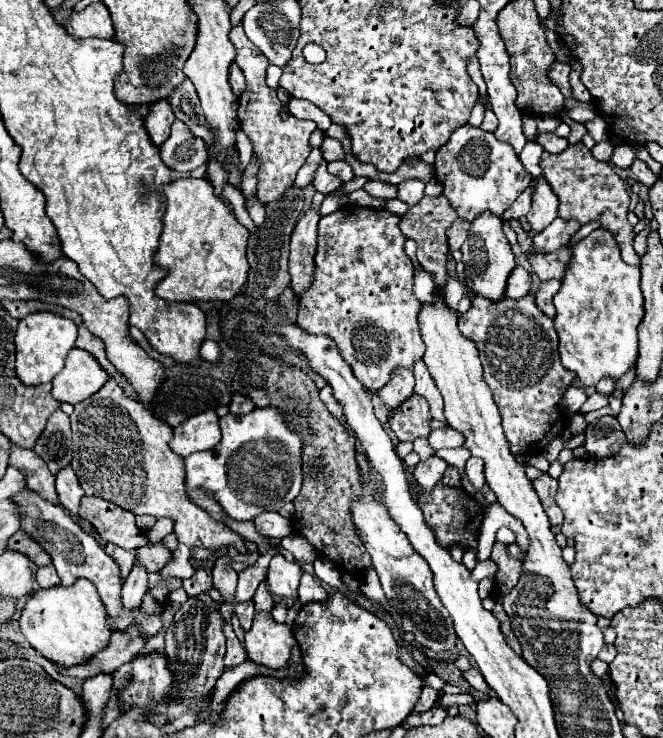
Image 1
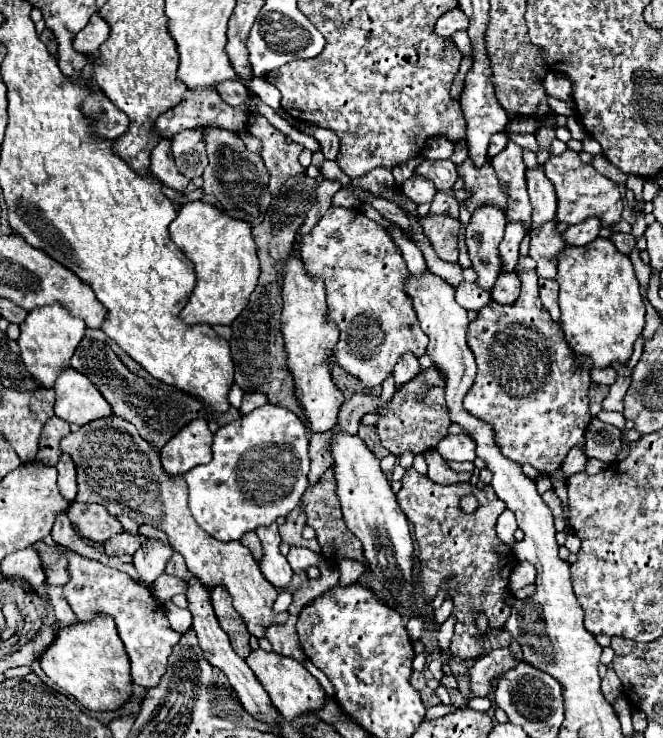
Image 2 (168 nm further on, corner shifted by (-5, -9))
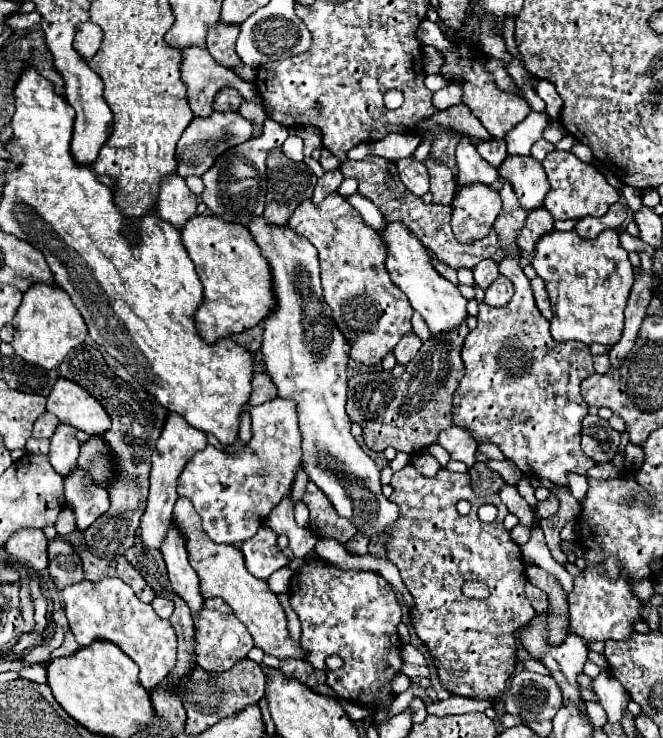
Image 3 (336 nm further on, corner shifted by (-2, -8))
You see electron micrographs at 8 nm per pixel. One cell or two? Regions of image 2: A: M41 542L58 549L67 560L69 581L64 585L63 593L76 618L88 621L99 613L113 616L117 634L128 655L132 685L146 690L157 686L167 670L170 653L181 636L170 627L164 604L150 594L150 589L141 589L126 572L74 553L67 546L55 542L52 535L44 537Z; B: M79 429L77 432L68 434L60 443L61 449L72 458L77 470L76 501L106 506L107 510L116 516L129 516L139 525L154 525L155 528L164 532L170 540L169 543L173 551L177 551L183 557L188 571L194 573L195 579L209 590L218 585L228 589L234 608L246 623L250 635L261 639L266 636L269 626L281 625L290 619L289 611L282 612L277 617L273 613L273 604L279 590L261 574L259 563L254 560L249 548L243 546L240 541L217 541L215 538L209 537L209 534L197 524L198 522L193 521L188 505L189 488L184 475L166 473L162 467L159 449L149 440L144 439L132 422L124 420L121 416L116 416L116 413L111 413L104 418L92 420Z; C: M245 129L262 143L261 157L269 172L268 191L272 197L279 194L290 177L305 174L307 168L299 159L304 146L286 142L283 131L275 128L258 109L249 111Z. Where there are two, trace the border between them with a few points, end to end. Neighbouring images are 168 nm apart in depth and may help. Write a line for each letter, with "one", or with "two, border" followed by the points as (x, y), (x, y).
A: one
B: one
C: one

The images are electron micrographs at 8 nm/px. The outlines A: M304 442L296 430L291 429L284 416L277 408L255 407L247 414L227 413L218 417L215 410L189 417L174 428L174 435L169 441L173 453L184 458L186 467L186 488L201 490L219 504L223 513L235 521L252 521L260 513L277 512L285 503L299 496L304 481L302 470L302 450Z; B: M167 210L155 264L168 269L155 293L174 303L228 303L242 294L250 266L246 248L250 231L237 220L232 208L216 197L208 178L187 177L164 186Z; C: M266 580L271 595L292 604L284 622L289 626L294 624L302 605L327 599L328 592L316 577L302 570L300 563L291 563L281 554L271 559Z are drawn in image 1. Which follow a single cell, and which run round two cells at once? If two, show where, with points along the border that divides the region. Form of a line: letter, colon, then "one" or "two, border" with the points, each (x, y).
A: two, border (220, 417), (218, 419), (221, 433), (220, 439), (207, 450), (194, 452), (184, 458)
B: one
C: two, border (302, 570), (297, 588), (297, 599), (302, 604)

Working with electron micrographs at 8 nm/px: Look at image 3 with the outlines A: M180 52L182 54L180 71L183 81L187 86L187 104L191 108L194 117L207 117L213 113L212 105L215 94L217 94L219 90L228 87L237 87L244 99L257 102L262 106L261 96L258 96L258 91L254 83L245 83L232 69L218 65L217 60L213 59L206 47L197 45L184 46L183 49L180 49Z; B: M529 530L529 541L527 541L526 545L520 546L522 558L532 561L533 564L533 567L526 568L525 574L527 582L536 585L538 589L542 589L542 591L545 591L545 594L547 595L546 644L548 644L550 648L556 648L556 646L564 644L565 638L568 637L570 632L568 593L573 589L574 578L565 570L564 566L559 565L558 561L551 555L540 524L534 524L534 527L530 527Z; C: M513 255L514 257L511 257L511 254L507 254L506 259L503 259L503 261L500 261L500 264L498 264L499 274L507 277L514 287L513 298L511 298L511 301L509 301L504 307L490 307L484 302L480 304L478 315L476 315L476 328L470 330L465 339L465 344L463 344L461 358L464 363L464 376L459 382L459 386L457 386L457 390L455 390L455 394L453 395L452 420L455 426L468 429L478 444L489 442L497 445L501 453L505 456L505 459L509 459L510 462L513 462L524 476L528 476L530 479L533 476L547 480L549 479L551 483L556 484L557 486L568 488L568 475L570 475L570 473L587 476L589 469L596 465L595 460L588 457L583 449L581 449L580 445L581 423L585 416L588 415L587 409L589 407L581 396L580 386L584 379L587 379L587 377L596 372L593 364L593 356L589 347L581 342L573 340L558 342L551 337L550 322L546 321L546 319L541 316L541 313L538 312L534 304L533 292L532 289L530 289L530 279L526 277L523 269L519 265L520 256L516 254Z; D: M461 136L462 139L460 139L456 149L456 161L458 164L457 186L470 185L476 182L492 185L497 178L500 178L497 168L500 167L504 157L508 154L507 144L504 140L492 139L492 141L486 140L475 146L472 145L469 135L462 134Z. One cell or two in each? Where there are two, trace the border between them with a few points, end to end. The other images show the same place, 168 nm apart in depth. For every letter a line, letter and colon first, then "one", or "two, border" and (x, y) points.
A: one
B: two, border (533, 567), (542, 567), (551, 573), (567, 594)
C: one
D: two, border (476, 146), (476, 150), (496, 168)

